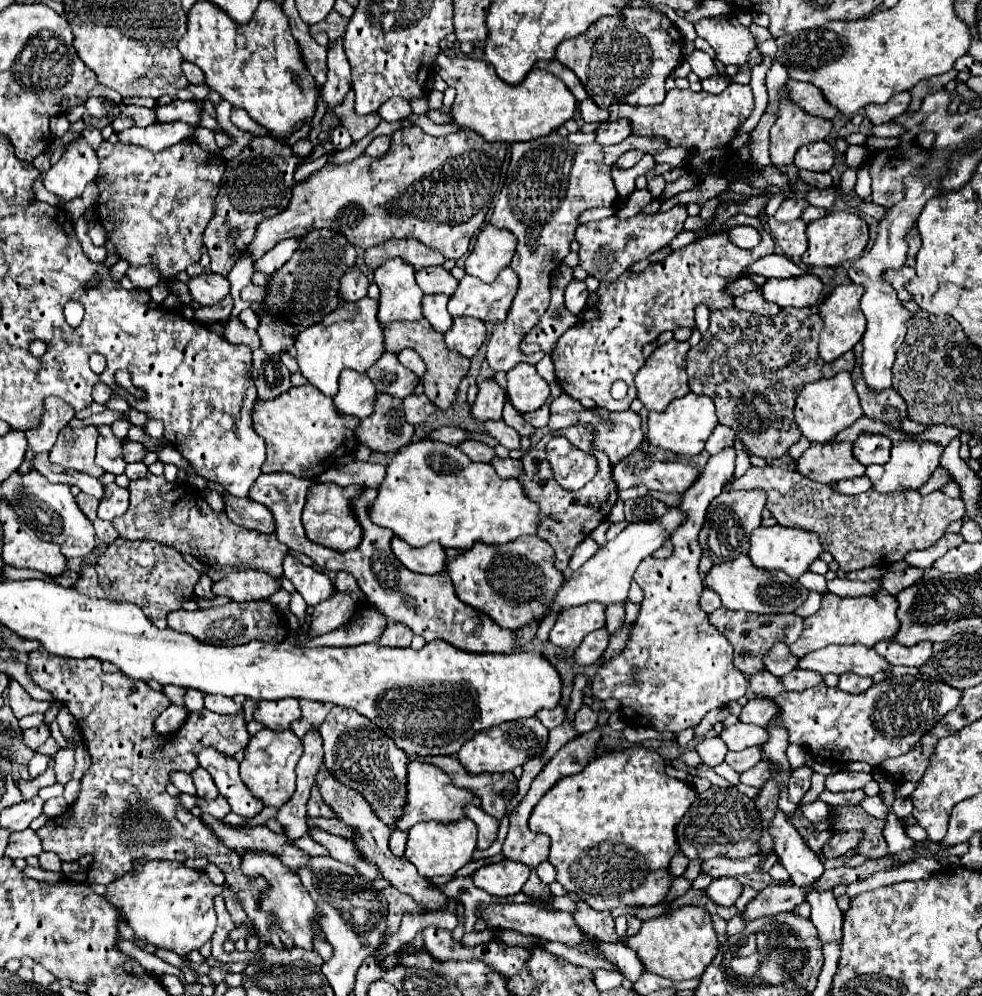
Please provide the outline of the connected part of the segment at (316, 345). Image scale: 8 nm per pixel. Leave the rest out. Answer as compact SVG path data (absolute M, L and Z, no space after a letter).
M365 296L357 302L343 302L339 304L321 324L313 324L307 330L299 332L295 338L295 358L299 362L301 374L319 388L325 396L337 394L337 378L341 370L353 368L357 372L367 372L379 356L385 354L385 340L383 340L383 328L377 320L377 300L371 300Z

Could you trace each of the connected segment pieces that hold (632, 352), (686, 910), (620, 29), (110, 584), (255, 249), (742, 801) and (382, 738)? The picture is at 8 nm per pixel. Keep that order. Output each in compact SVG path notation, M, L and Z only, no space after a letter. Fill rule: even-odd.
M739 214L727 222L725 230L697 238L689 246L671 252L663 262L653 262L643 272L623 272L613 284L601 284L595 292L597 302L589 306L591 310L597 310L599 316L591 322L579 322L577 326L569 328L551 352L559 386L565 394L577 400L591 398L601 408L627 410L629 404L635 400L633 378L637 370L645 364L641 348L647 342L657 340L657 336L665 330L693 330L693 316L699 304L705 304L711 312L733 308L735 298L729 296L727 284L741 278L749 264L773 252L773 238L763 228L759 218ZM737 224L749 224L757 228L763 238L761 244L753 250L741 250L739 246L735 246L729 240L727 230ZM619 378L625 380L629 386L627 398L623 400L615 400L609 392L611 384Z
M681 906L663 916L645 920L641 930L627 938L625 944L641 956L641 964L645 964L647 972L659 974L669 980L689 980L699 978L703 970L711 964L717 954L717 934L711 924L711 916L705 908L699 906Z
M627 8L621 16L603 16L581 36L561 42L555 60L575 72L599 108L609 108L617 100L653 106L663 102L665 80L681 64L683 50L681 32L665 14Z
M117 538L105 550L105 554L99 556L99 562L95 566L85 566L81 570L81 578L75 590L89 596L137 604L157 628L165 628L167 614L179 610L185 600L193 598L193 586L197 580L199 572L195 572L177 550L153 540L131 542Z
M415 124L401 128L401 132L393 134L391 150L385 156L369 158L363 154L349 164L325 166L313 172L305 182L295 184L289 208L285 208L281 216L273 216L269 220L263 220L263 224L257 224L255 238L249 248L241 252L241 256L251 256L251 260L257 262L279 240L305 236L311 230L331 228L335 232L343 232L343 236L347 236L353 246L363 250L389 238L417 238L425 246L437 248L445 258L461 258L463 254L467 254L473 234L483 226L483 220L489 212L493 196L497 192L505 152L505 142L485 142L477 132L471 130L459 130L435 138L425 134ZM473 194L487 194L487 208L479 208L473 200Z
M711 786L689 806L675 830L679 852L689 860L709 858L747 858L757 854L757 840L761 836L761 818L751 798L737 792L735 786L719 788Z
M333 706L329 716L319 728L325 748L325 764L337 780L345 786L355 788L371 804L373 812L389 826L395 826L397 816L403 812L405 804L405 784L407 784L407 754L395 746L395 742L377 728L369 718L353 712L351 708Z

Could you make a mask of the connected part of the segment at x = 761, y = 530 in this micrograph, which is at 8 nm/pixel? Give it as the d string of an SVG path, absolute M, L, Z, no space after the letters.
M759 526L757 530L751 532L751 548L749 548L749 558L757 568L765 570L783 570L791 578L799 578L803 572L807 572L809 564L817 560L821 554L821 542L819 536L801 528L787 528L787 526Z

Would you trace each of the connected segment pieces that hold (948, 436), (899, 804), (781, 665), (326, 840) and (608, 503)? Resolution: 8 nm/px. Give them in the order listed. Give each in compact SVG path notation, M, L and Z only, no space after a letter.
M929 426L927 432L923 432L921 436L917 436L917 440L933 440L933 442L939 442L941 446L945 446L945 444L949 444L949 440L953 440L959 434L961 432L957 428L949 428L949 426Z
M909 797L904 799L896 798L893 803L894 813L899 819L902 819L910 815L913 808L914 806L913 806L912 800Z
M777 642L777 644L765 654L765 668L767 668L773 676L777 676L777 678L785 676L785 674L791 672L795 666L797 666L797 656L791 654L791 650L789 650L787 644Z
M313 828L313 830L311 830L311 838L313 838L315 842L323 844L323 846L329 850L329 856L331 856L331 858L335 858L335 860L339 860L339 862L343 862L343 864L353 866L359 874L363 874L363 876L367 876L367 878L371 878L371 880L381 878L379 872L377 872L377 868L375 868L373 864L365 862L365 860L357 854L355 846L353 846L349 840L345 840L343 836L333 836L333 834L327 834L327 832L323 832L323 830Z
M571 426L565 430L565 438L579 450L587 450L589 454L593 454L593 458L597 460L599 464L599 472L593 476L593 480L589 480L589 484L585 484L581 490L577 492L567 492L563 488L557 486L553 474L551 474L551 468L547 464L547 458L545 458L545 444L549 442L551 434L547 434L545 438L541 438L535 446L531 446L521 462L523 462L523 470L521 470L521 476L519 476L519 482L523 484L525 488L525 494L539 504L539 518L541 518L541 524L539 524L539 532L537 536L547 540L553 550L555 550L555 568L557 570L565 570L569 566L569 558L571 554L575 552L575 548L609 516L613 504L617 502L617 488L613 484L613 478L611 478L611 464L609 464L609 458L603 454L603 452L597 452L591 448L591 428L587 426Z

